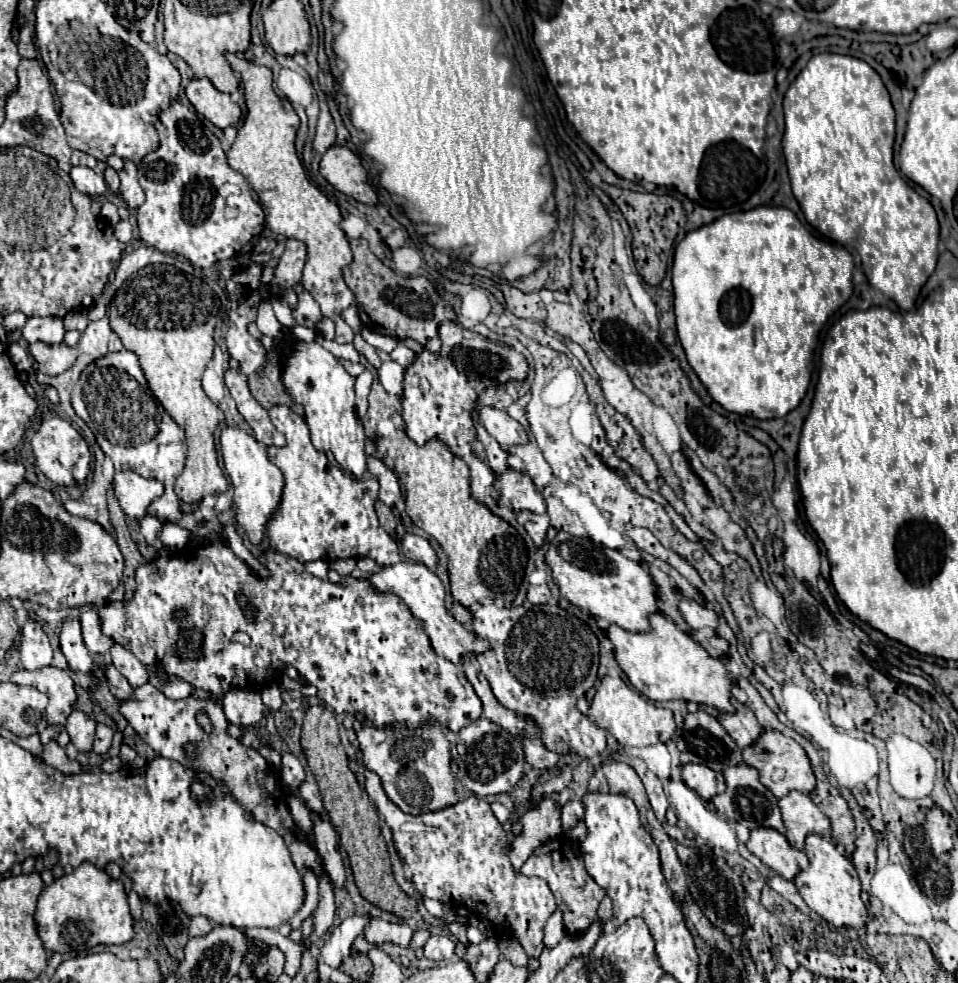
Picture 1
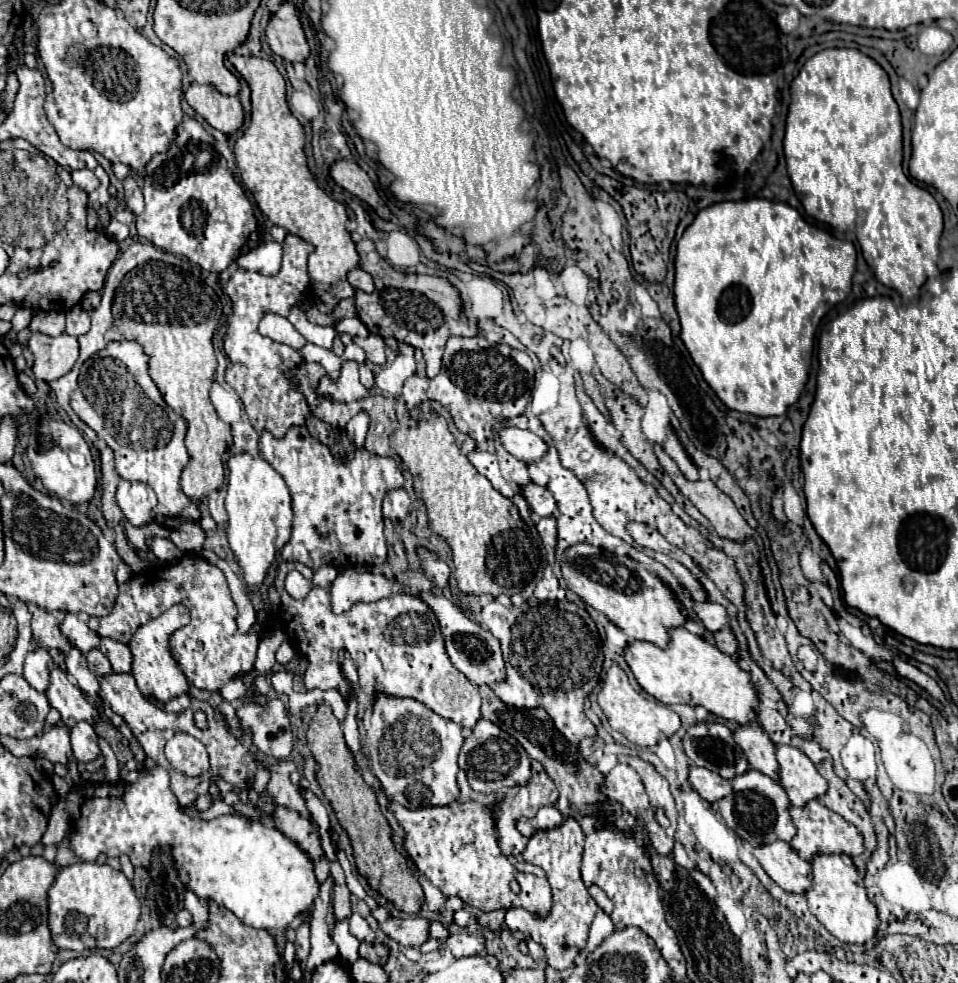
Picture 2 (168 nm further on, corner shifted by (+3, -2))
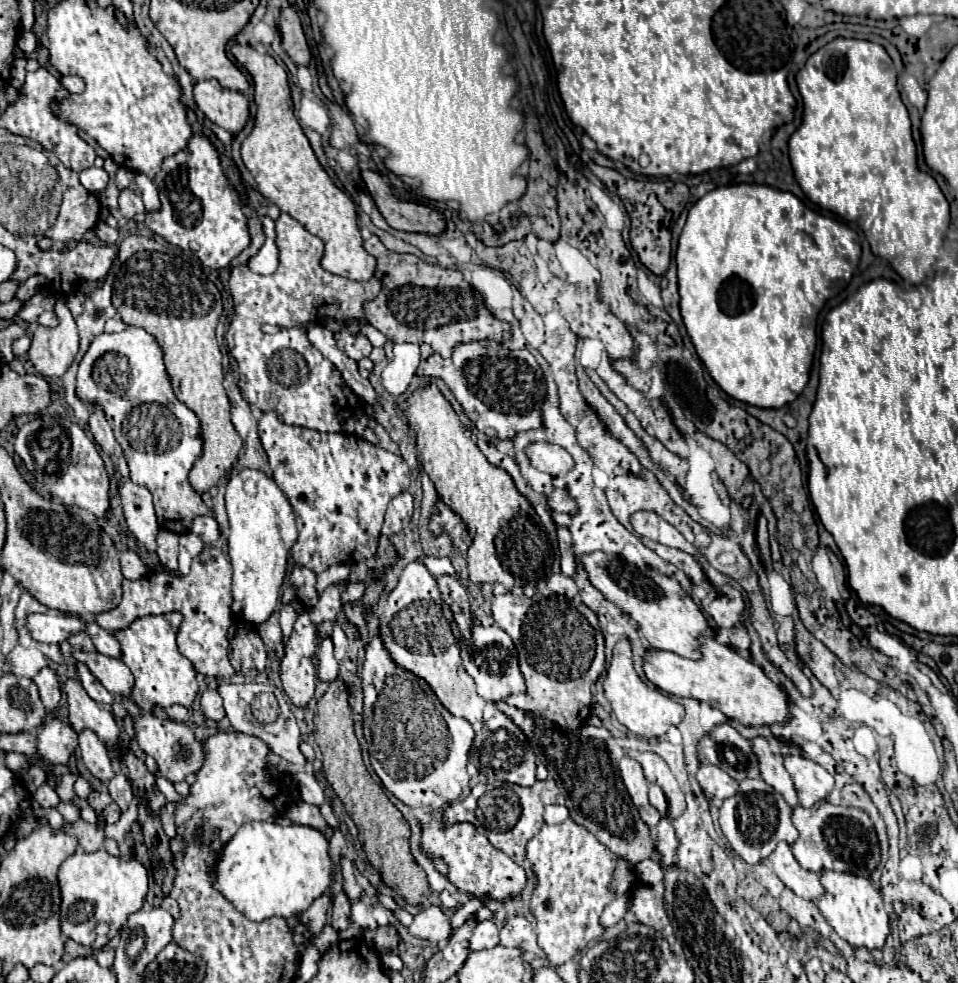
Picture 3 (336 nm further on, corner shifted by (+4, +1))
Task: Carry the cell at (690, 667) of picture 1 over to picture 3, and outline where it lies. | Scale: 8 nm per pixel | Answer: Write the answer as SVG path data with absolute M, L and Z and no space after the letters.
M700 637L698 641L700 659L686 659L670 651L650 647L642 665L648 681L668 695L706 701L708 705L720 709L728 719L736 719L742 725L758 727L788 719L790 705L786 693L772 683L758 665L742 659L732 647L720 645L714 637Z

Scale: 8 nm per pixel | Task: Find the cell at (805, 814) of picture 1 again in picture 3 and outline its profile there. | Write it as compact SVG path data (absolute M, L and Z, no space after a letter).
M818 801L810 809L794 807L792 823L800 837L792 843L792 853L796 861L808 869L820 873L822 869L848 871L854 875L870 877L870 871L880 863L880 847L872 821L862 809L836 807L828 801Z

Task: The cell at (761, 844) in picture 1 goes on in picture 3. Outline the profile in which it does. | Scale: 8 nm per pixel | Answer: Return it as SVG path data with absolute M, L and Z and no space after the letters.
M780 841L776 845L776 849L772 851L772 855L768 857L768 863L774 869L774 873L778 875L778 879L788 889L792 889L798 897L816 901L818 895L822 895L820 875L812 873L808 869L802 869L798 865L798 861L794 859L794 855L790 851L790 845L786 841Z

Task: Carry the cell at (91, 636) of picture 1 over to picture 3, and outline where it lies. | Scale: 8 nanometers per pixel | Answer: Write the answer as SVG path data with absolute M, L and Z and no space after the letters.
M34 613L28 615L28 629L32 639L40 643L62 643L70 635L86 631L86 623L76 615Z

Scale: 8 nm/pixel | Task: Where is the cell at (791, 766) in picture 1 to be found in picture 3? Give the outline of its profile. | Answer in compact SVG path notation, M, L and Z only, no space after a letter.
M788 755L784 757L784 767L794 781L798 803L802 807L812 807L816 801L822 801L830 795L834 787L832 775L818 763L802 755Z

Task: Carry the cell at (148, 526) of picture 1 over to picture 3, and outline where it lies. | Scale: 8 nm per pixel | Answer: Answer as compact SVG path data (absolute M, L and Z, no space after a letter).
M160 531L158 533L158 549L156 549L162 565L166 565L170 571L178 569L178 535L172 531Z

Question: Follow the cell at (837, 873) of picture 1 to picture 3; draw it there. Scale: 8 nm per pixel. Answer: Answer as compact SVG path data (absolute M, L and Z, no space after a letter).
M824 869L820 875L820 883L824 887L824 895L816 901L820 913L830 923L830 927L854 947L880 949L888 937L888 915L884 909L884 901L880 891L872 885L870 879L858 877L852 873L840 873L832 869Z

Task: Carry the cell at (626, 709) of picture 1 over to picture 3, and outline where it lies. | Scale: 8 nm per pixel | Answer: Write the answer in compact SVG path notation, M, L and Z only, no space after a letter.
M622 639L616 643L614 657L610 661L610 667L608 667L602 687L604 687L604 697L610 701L616 719L634 735L640 735L646 739L662 737L668 731L668 727L678 725L684 717L684 707L680 703L670 699L668 695L664 695L660 689L650 689L636 675L636 671L632 667L632 653L630 653L628 639Z

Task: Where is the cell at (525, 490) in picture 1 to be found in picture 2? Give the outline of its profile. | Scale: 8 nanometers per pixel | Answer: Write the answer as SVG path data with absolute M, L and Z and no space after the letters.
M531 482L523 486L523 496L537 516L551 516L555 512L555 498L547 488Z

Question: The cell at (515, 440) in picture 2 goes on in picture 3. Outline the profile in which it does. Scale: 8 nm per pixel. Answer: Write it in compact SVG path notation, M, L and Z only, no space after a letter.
M546 441L528 443L526 445L526 457L530 459L532 467L536 467L538 471L550 473L554 477L564 475L574 465L570 455L562 447L558 447L554 443L546 443Z

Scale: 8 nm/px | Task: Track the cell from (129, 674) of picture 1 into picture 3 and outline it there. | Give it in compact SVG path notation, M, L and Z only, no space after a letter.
M90 623L86 631L88 631L88 635L92 637L94 647L96 647L96 651L98 651L98 653L108 655L108 657L116 657L116 659L120 659L122 649L120 649L118 639L116 639L112 633L104 631L104 629L102 629L102 627L98 627L96 623Z

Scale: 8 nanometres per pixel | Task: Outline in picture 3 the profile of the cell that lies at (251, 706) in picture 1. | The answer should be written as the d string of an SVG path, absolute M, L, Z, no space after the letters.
M206 689L200 697L200 705L202 705L202 711L206 715L206 719L212 719L212 721L220 721L224 717L224 707L222 707L222 697L216 689Z

